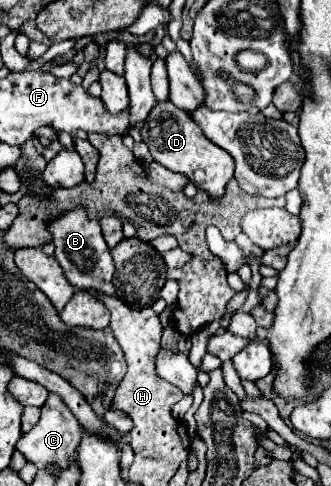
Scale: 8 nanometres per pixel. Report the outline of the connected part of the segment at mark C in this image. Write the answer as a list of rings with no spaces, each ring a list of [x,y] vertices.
[[[49,394],[47,402],[41,408],[41,418],[35,424],[35,428],[31,428],[29,434],[25,434],[19,442],[17,442],[17,450],[29,460],[33,462],[37,468],[45,468],[47,464],[59,464],[59,466],[67,466],[67,460],[73,456],[73,452],[79,446],[79,440],[83,438],[83,428],[77,422],[77,418],[73,416],[73,412],[65,406],[65,402],[61,400],[61,396],[57,394]]]

